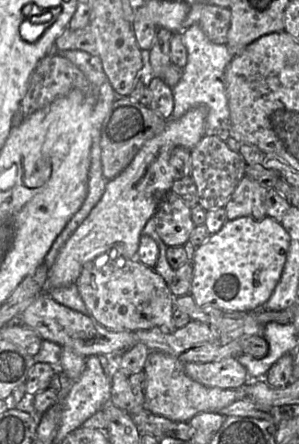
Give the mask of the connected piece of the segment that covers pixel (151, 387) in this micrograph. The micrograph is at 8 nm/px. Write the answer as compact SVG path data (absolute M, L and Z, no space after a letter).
M150 351L144 366L146 388L144 407L152 414L166 417L173 422L188 422L198 413L220 412L233 402L245 398L245 389L206 387L192 380L184 370L184 363L158 351Z

